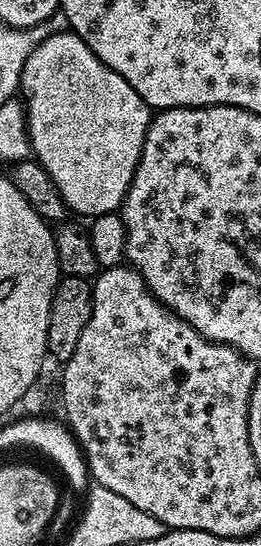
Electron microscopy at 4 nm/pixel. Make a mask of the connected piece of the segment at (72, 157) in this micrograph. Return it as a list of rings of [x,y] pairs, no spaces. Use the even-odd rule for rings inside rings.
[[[51,32],[51,33],[48,33],[48,35],[49,35],[48,38],[45,39],[44,42],[36,41],[34,45],[32,45],[31,54],[28,56],[28,58],[24,62],[24,68],[20,74],[20,82],[19,82],[20,87],[21,87],[22,97],[25,99],[25,109],[27,112],[27,135],[29,136],[29,140],[31,141],[31,152],[34,158],[34,161],[38,163],[43,158],[51,158],[51,166],[42,166],[41,167],[42,173],[46,175],[48,179],[52,178],[54,174],[63,174],[63,187],[61,187],[61,189],[57,191],[57,194],[59,198],[63,198],[64,204],[67,205],[68,208],[71,209],[73,213],[84,214],[85,216],[84,219],[87,219],[87,220],[96,218],[97,216],[101,216],[102,214],[114,214],[122,206],[123,201],[126,198],[126,193],[129,192],[130,182],[134,178],[134,172],[138,166],[138,161],[141,160],[142,145],[145,144],[146,132],[151,126],[151,121],[153,117],[152,107],[147,106],[145,104],[145,100],[141,100],[141,96],[137,96],[137,92],[133,92],[133,88],[130,86],[130,84],[126,82],[126,80],[123,79],[123,77],[120,76],[120,74],[110,70],[109,67],[107,67],[105,63],[102,62],[98,58],[98,56],[96,56],[90,50],[90,48],[87,46],[87,43],[84,42],[83,39],[80,38],[78,34],[74,32]]]

